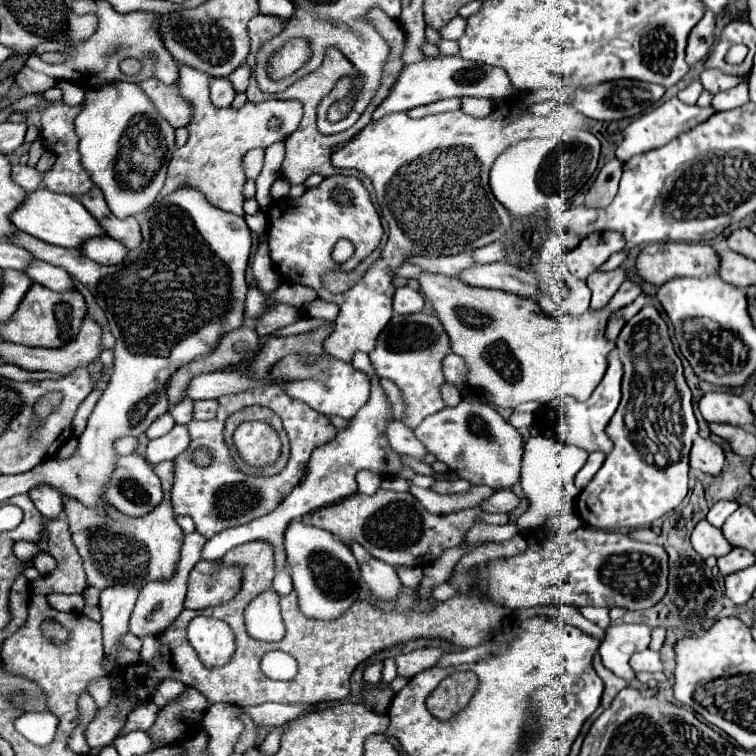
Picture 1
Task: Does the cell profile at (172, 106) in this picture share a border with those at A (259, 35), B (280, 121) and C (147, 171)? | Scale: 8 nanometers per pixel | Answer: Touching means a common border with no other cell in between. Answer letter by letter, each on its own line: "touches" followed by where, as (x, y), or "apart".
A: apart
B: touches (186, 100)
C: touches (156, 107)

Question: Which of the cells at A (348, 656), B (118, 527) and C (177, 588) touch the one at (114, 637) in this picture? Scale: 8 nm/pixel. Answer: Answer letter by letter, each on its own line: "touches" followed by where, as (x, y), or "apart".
A: touches (131, 665)
B: touches (120, 584)
C: touches (132, 609)

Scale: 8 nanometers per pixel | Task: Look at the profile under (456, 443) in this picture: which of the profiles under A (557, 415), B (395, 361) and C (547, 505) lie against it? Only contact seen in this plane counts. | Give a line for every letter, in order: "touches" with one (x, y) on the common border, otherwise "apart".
A: apart
B: touches (428, 415)
C: touches (521, 461)

